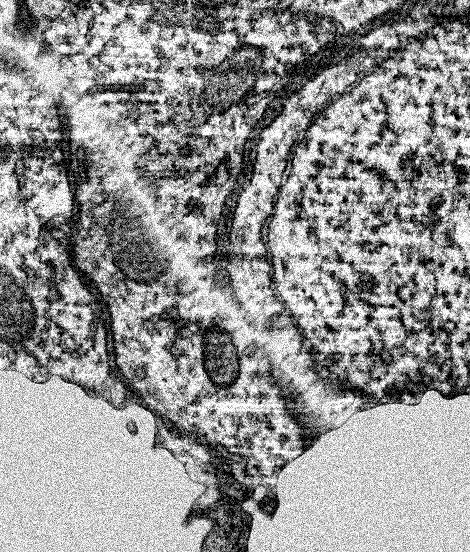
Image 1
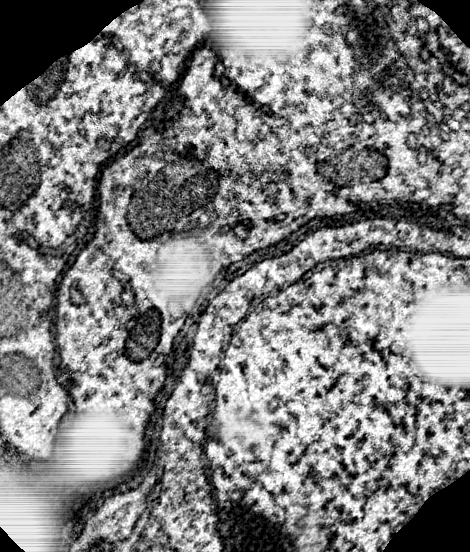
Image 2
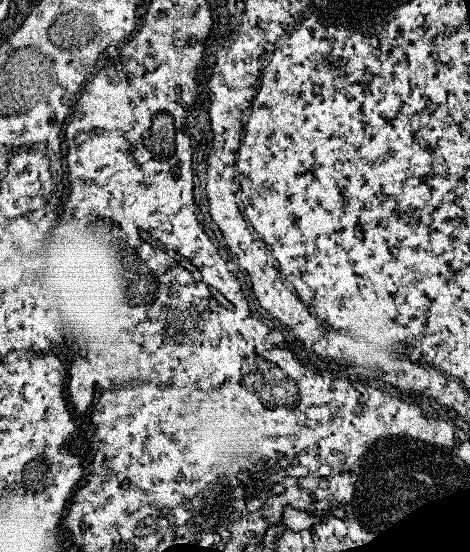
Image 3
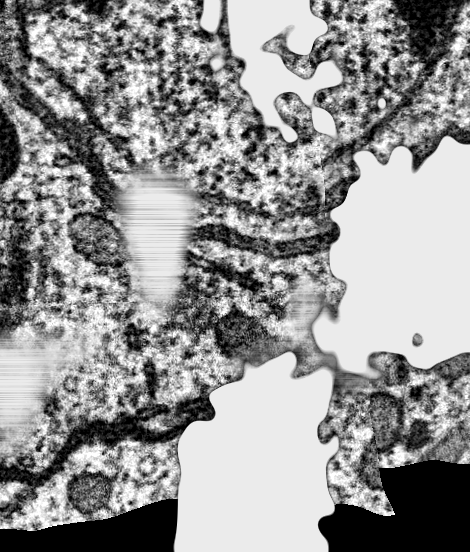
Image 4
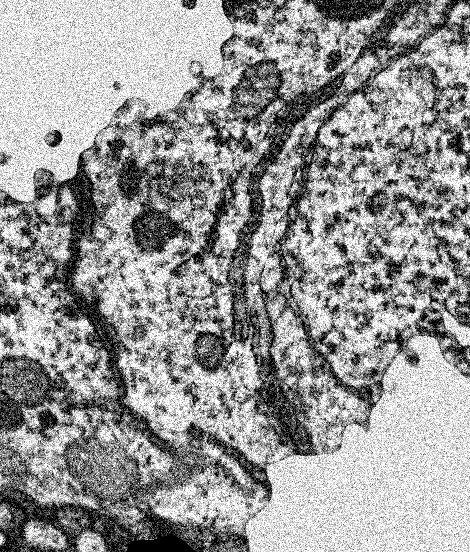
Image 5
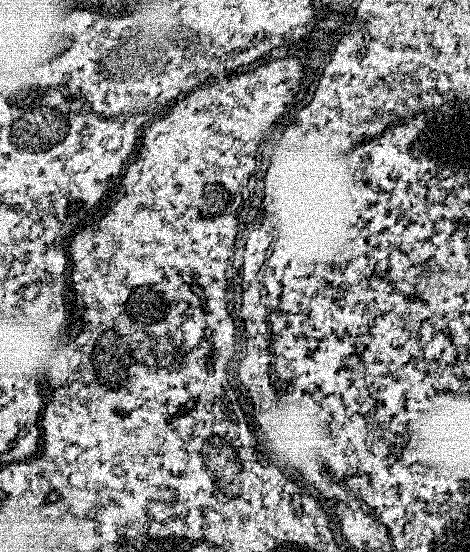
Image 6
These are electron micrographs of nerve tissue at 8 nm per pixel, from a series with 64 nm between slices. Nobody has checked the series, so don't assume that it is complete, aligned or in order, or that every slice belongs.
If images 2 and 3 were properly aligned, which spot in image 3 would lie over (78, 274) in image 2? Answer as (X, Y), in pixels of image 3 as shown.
(75, 148)

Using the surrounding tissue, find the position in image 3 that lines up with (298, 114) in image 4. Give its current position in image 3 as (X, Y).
(329, 159)

